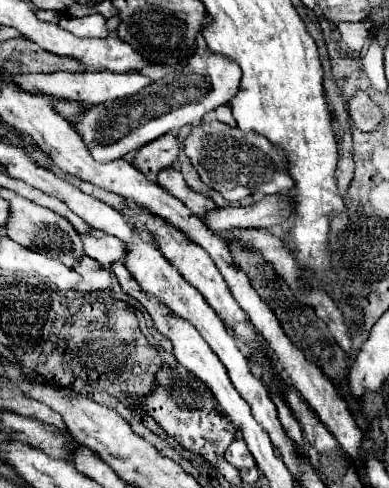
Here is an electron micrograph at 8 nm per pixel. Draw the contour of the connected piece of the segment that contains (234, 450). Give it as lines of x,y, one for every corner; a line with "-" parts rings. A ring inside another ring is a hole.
232,441
230,447
226,449
226,461
230,465
234,465
236,469
244,469
244,467
254,467
254,457
248,451
244,441

